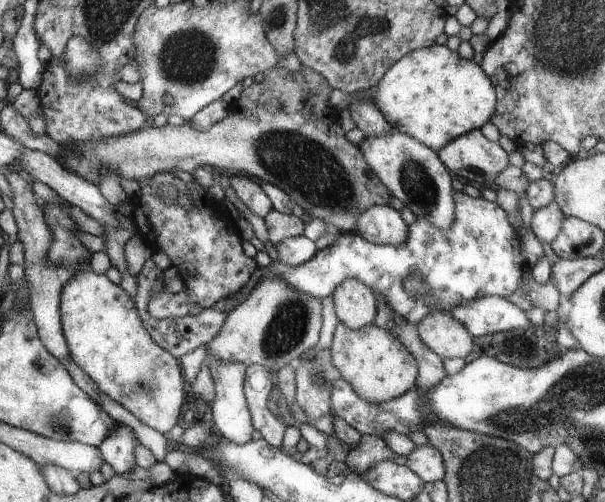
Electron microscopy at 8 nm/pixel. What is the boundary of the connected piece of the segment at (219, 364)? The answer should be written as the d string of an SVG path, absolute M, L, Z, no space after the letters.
M208 355L207 372L209 376L213 377L214 389L216 390L216 397L212 406L212 419L216 429L220 431L221 435L226 439L233 441L240 445L246 445L254 440L252 434L254 427L252 427L252 416L248 411L248 403L244 391L244 382L246 369L248 366L245 363L228 363L228 361L220 361L214 355Z

